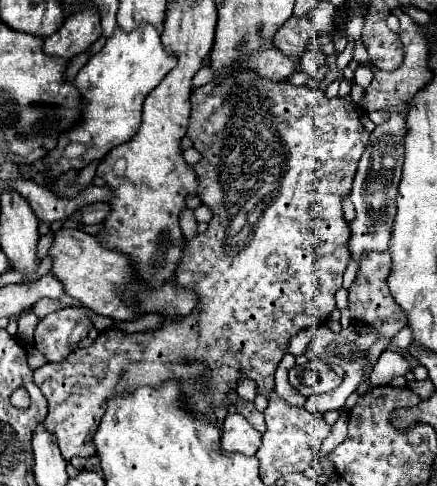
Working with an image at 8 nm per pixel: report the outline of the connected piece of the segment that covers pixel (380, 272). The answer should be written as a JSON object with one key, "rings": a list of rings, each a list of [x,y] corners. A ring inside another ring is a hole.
{"rings":[[[372,251],[372,255],[364,255],[364,259],[360,259],[360,269],[358,275],[354,279],[354,283],[348,289],[348,309],[352,313],[352,321],[354,321],[354,329],[362,335],[366,333],[374,333],[378,335],[378,341],[368,349],[368,359],[372,359],[372,363],[378,361],[378,355],[390,345],[390,339],[406,327],[406,315],[396,307],[390,291],[388,291],[388,283],[386,277],[390,273],[390,255],[384,251]]]}

